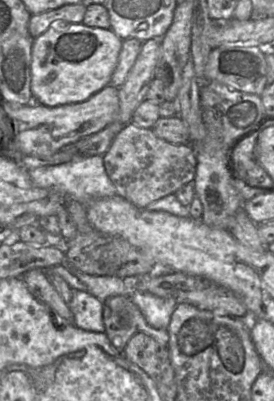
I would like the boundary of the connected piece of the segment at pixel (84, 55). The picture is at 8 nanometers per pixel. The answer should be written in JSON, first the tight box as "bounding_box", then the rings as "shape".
{"bounding_box":[31,21,122,107],"shape":[[[54,21],[42,35],[33,40],[31,92],[35,102],[48,107],[56,107],[87,100],[110,84],[121,47],[122,39],[111,29],[89,27],[83,23]]]}

